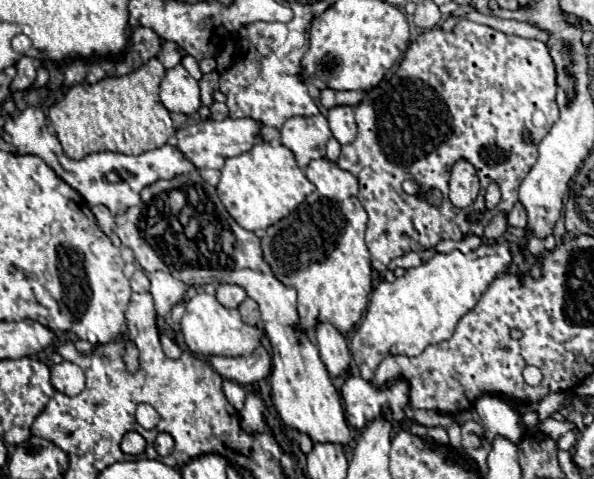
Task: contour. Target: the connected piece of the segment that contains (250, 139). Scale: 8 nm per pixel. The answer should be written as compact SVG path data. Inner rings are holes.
M224 119L224 121L200 121L190 127L176 131L176 145L184 153L184 157L196 169L222 169L226 157L236 157L252 149L258 143L260 125L254 119Z

